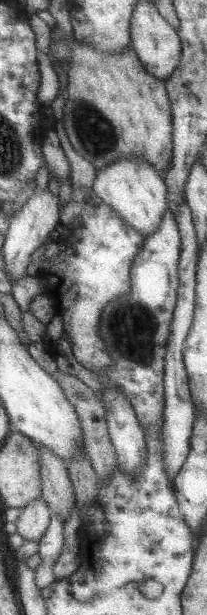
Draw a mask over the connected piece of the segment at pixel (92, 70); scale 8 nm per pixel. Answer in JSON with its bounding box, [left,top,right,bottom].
[63,38,173,172]

